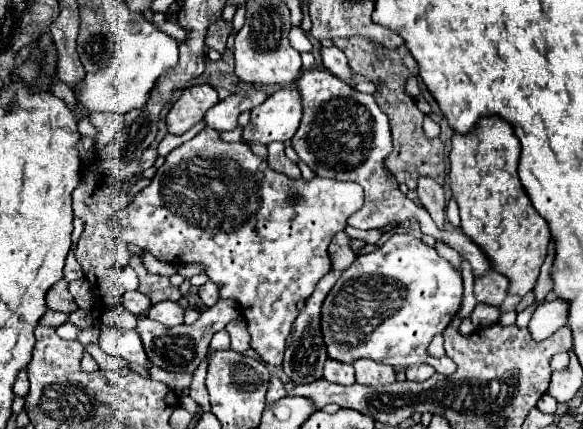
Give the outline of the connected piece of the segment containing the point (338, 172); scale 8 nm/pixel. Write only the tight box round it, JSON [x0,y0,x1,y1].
[292,69,494,277]

